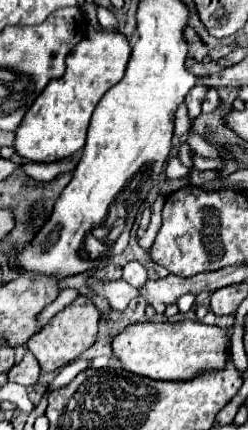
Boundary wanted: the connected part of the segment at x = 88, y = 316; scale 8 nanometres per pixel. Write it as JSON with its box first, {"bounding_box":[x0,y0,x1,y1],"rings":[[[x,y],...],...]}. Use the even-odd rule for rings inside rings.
{"bounding_box":[27,294,101,372],"rings":[[[79,294],[75,302],[71,302],[57,316],[53,316],[49,320],[49,324],[39,334],[35,334],[35,338],[29,338],[29,342],[27,342],[29,350],[39,360],[41,370],[53,372],[53,370],[69,364],[71,360],[75,360],[83,350],[87,350],[95,342],[99,318],[101,318],[99,308],[91,302],[91,298],[85,298],[83,294]]]}

